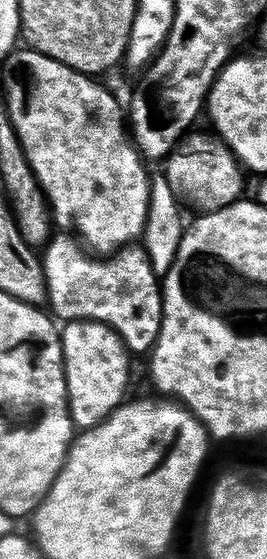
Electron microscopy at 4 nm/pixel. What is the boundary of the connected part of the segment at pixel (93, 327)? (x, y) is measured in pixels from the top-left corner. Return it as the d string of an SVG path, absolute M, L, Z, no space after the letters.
M73 320L62 328L68 409L73 425L87 430L108 419L125 403L133 353L116 329L97 320Z

